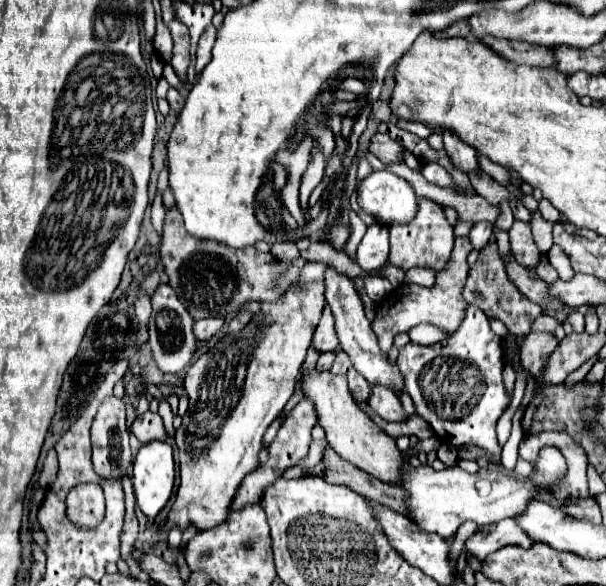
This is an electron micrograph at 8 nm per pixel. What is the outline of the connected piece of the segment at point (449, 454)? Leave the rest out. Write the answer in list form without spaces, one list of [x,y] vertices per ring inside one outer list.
[[[442,444],[436,451],[437,458],[445,464],[445,467],[455,465],[458,458],[458,449],[449,444]]]

